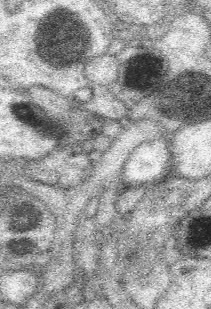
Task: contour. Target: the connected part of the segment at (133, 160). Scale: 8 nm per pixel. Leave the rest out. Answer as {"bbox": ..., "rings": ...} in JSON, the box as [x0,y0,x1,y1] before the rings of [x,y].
{"bbox":[122,140,170,186],"rings":[[[150,140],[140,144],[128,158],[122,170],[122,182],[128,186],[142,186],[146,182],[156,182],[162,178],[170,160],[166,140]]]}

